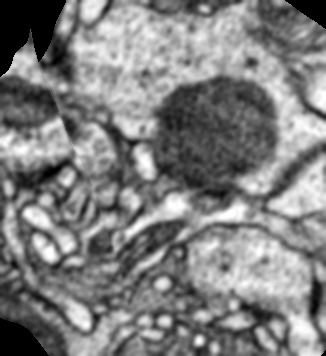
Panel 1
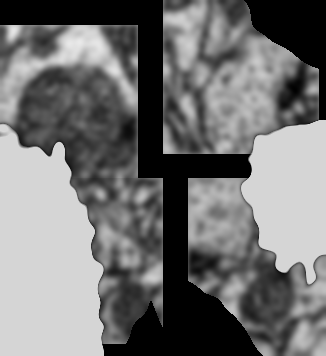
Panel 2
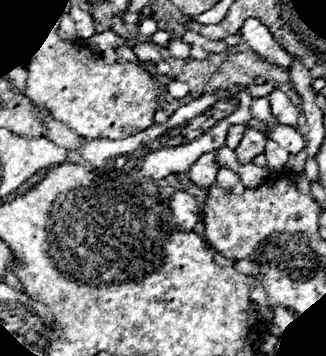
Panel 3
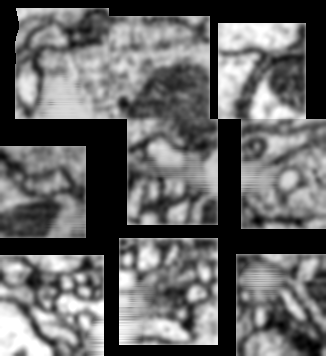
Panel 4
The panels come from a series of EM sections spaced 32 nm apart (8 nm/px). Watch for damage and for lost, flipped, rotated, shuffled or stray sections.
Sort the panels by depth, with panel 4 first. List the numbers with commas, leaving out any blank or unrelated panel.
4, 1, 3, 2

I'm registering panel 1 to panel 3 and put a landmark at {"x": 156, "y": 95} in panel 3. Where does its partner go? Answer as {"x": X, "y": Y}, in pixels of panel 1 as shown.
{"x": 183, "y": 273}

